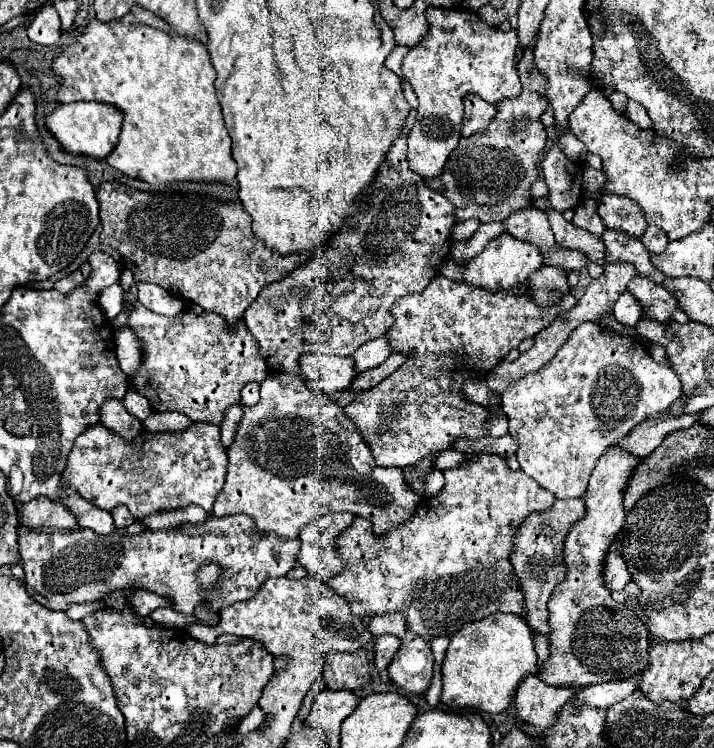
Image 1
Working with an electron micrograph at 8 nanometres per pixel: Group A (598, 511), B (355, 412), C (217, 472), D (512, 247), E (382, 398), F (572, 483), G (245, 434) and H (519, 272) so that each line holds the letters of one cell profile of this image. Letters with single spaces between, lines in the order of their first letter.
A
B E
C
D H
F
G

